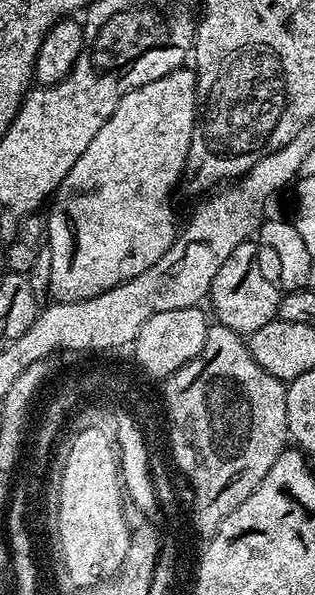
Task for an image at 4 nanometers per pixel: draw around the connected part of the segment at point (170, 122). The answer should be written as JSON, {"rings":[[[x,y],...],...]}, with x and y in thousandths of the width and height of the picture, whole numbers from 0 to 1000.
{"rings":[[[606,116],[552,119],[498,136],[473,136],[473,143],[448,143],[435,150],[397,156],[397,163],[384,163],[371,183],[359,183],[359,197],[346,197],[346,203],[333,203],[333,210],[321,210],[321,217],[308,217],[308,230],[295,230],[295,237],[283,237],[283,250],[270,250],[270,257],[257,257],[257,264],[244,264],[244,277],[232,277],[232,284],[219,284],[206,304],[194,304],[194,311],[159,336],[162,356],[149,361],[149,408],[143,408],[143,415],[162,425],[156,496],[162,496],[165,504],[194,509],[241,509],[260,503],[308,499],[321,492],[359,486],[375,476],[394,476],[435,466],[435,459],[460,459],[460,452],[473,452],[473,445],[495,442],[552,412],[562,380],[556,382],[556,355],[543,350],[543,319],[562,311],[571,313],[581,299],[581,279],[594,274],[594,259],[622,198],[625,128]]]}

